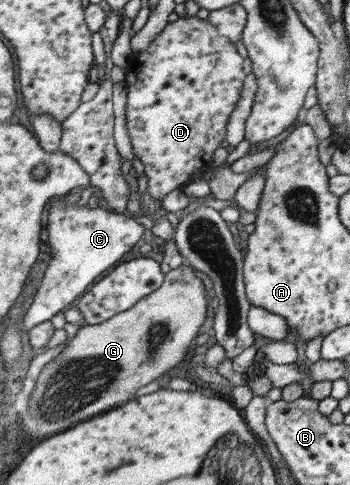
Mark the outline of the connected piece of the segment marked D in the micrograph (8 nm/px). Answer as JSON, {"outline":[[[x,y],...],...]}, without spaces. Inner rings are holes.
{"outline":[[[182,16],[169,22],[165,27],[153,38],[150,46],[145,51],[140,51],[130,55],[127,59],[124,73],[127,79],[127,133],[131,138],[131,145],[133,146],[133,152],[136,157],[140,159],[140,162],[145,166],[144,171],[148,181],[148,192],[151,197],[162,200],[163,197],[169,195],[171,191],[180,189],[189,181],[202,177],[204,173],[212,167],[211,156],[217,148],[221,148],[221,143],[226,140],[226,131],[231,113],[237,108],[237,102],[241,100],[241,94],[243,94],[243,81],[246,79],[246,75],[243,71],[244,58],[237,52],[237,46],[227,36],[222,36],[218,27],[214,26],[209,20],[200,19],[197,16]]]}

